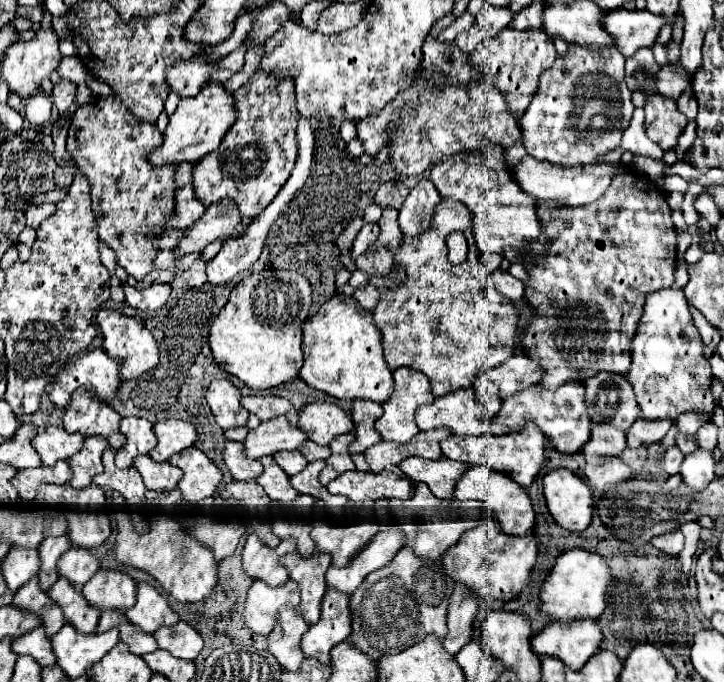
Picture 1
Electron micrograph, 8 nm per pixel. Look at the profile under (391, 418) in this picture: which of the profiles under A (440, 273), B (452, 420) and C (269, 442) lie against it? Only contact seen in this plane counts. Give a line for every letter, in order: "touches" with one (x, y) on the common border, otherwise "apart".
A: touches (423, 374)
B: touches (415, 411)
C: apart

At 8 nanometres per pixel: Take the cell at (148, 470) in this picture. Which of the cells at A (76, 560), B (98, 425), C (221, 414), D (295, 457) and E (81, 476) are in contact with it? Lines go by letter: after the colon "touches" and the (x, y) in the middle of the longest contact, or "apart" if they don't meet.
A: apart
B: apart
C: apart
D: apart
E: apart

